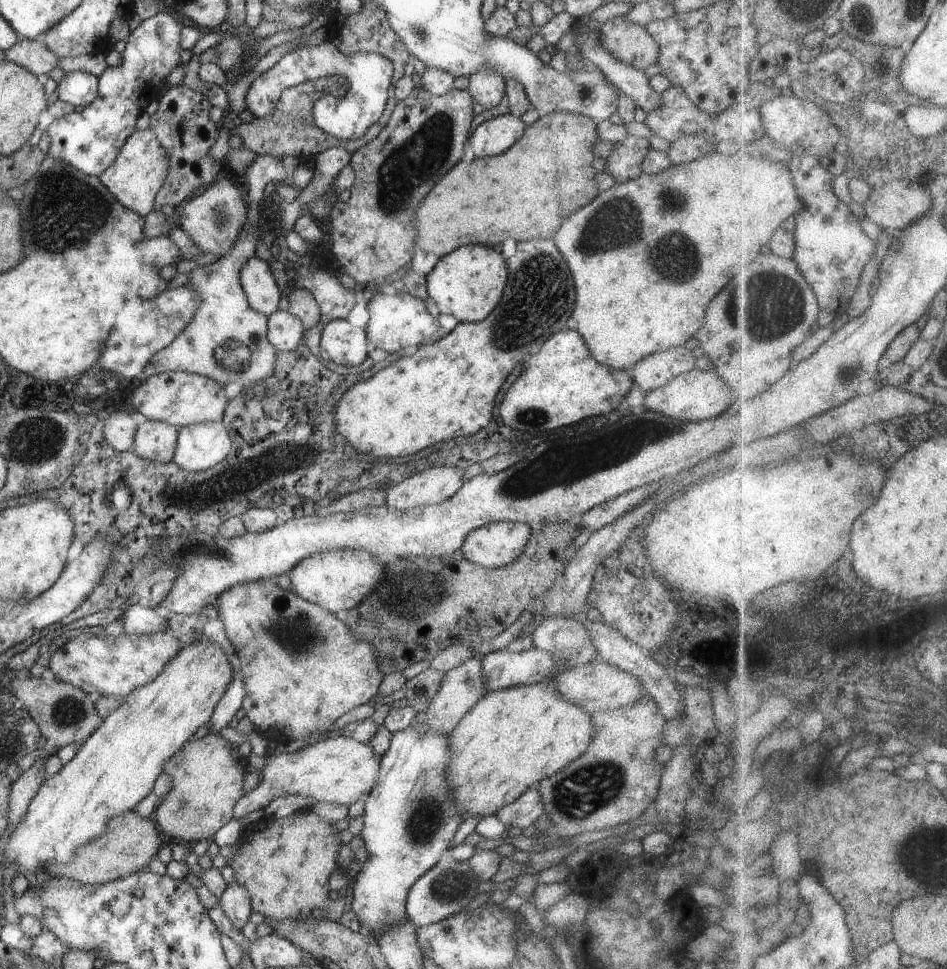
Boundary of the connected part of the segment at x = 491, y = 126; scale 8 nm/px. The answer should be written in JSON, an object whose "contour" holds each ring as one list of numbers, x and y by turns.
{"contour":[[512,114,501,115,480,124,470,136,475,158,503,154,522,137,526,128,521,118]]}

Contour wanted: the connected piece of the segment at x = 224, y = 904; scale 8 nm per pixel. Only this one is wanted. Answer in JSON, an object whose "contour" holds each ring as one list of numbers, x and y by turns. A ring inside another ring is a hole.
{"contour":[[232,882,219,899,222,911,233,923,235,930,242,932,244,924,248,922,250,915,253,913,246,888,242,884,238,884,238,882]]}

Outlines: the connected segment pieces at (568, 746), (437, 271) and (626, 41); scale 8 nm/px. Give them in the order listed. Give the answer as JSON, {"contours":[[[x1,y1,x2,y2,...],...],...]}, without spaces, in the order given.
{"contours":[[[551,681,486,693,447,736,450,759,446,766,446,778,450,794,458,804,464,821,472,816,496,816,502,806,518,800,518,796,530,789,532,784,553,776,577,760,592,742,594,728,592,713,566,702,554,690]],[[462,246,442,257,426,276,427,293,442,314,454,317,460,323,477,323,498,306,508,276,506,260,492,247]],[[624,17,612,18,600,26,604,48,615,60,644,71,658,62,660,48,643,26]]]}

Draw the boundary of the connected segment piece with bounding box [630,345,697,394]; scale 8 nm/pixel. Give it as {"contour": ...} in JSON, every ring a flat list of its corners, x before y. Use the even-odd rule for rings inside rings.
{"contour":[[682,345,640,360,630,370,630,376,634,386,642,389,645,394,664,386,676,376,696,369,696,360,693,352]]}

